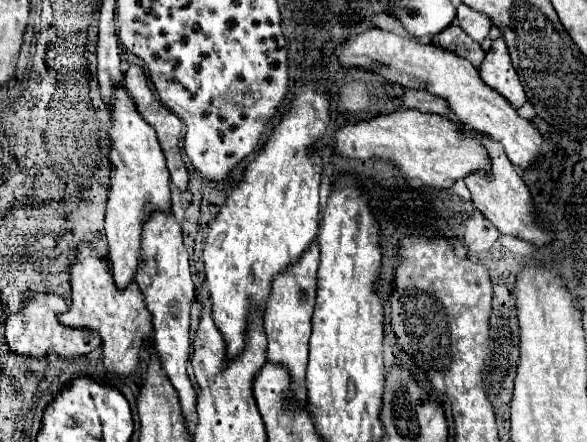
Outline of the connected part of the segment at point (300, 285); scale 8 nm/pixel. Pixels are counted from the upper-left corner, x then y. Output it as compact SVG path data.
M311 244L301 260L293 264L293 268L285 268L277 280L273 280L273 288L269 300L265 304L265 334L269 340L267 358L271 362L283 364L293 376L293 396L297 402L303 402L307 396L305 388L305 368L307 368L307 352L309 352L309 336L311 336L311 316L315 308L315 288L317 288L317 268L319 268L319 246Z

